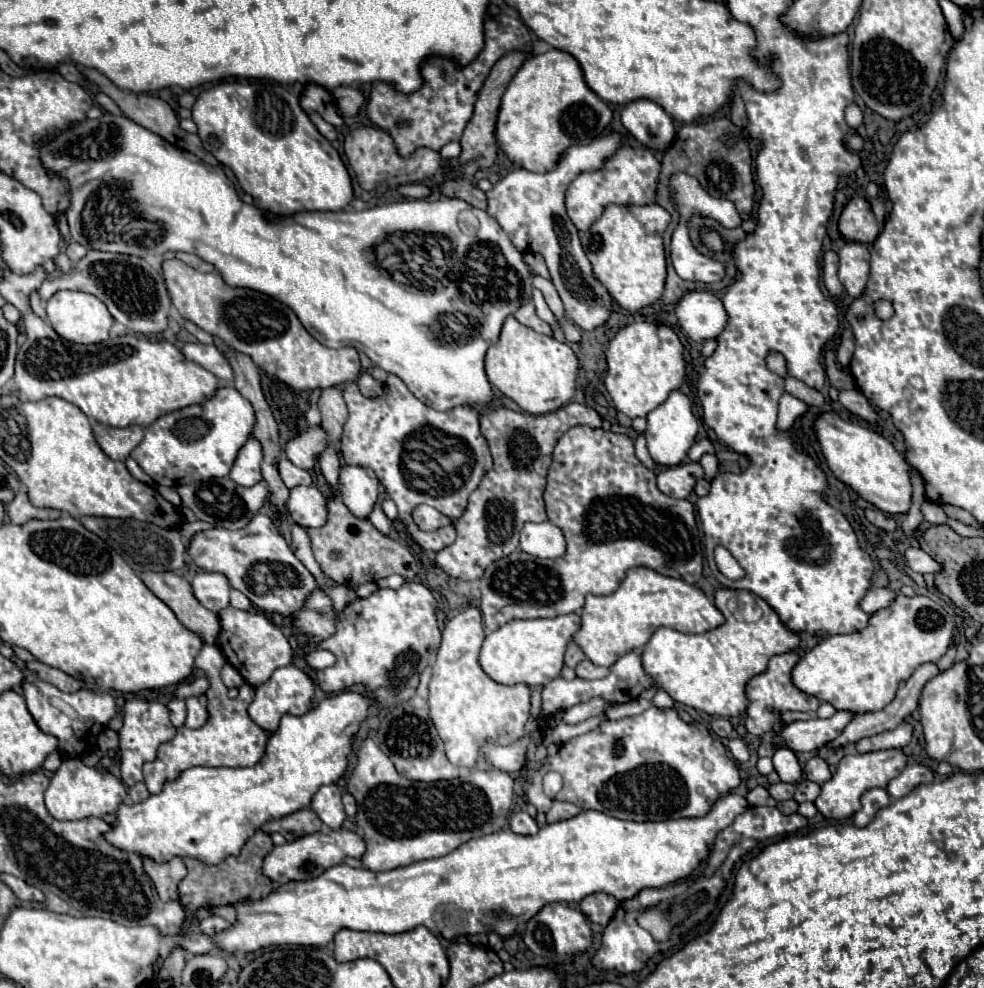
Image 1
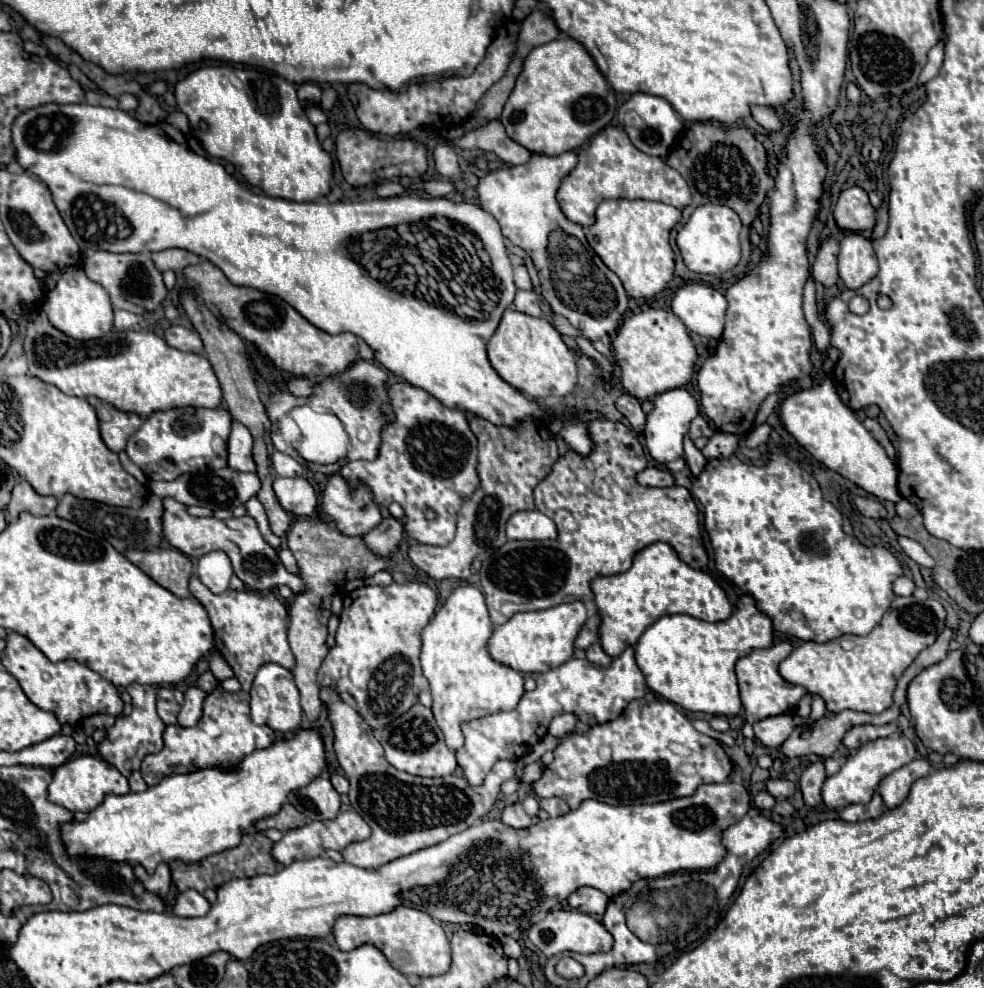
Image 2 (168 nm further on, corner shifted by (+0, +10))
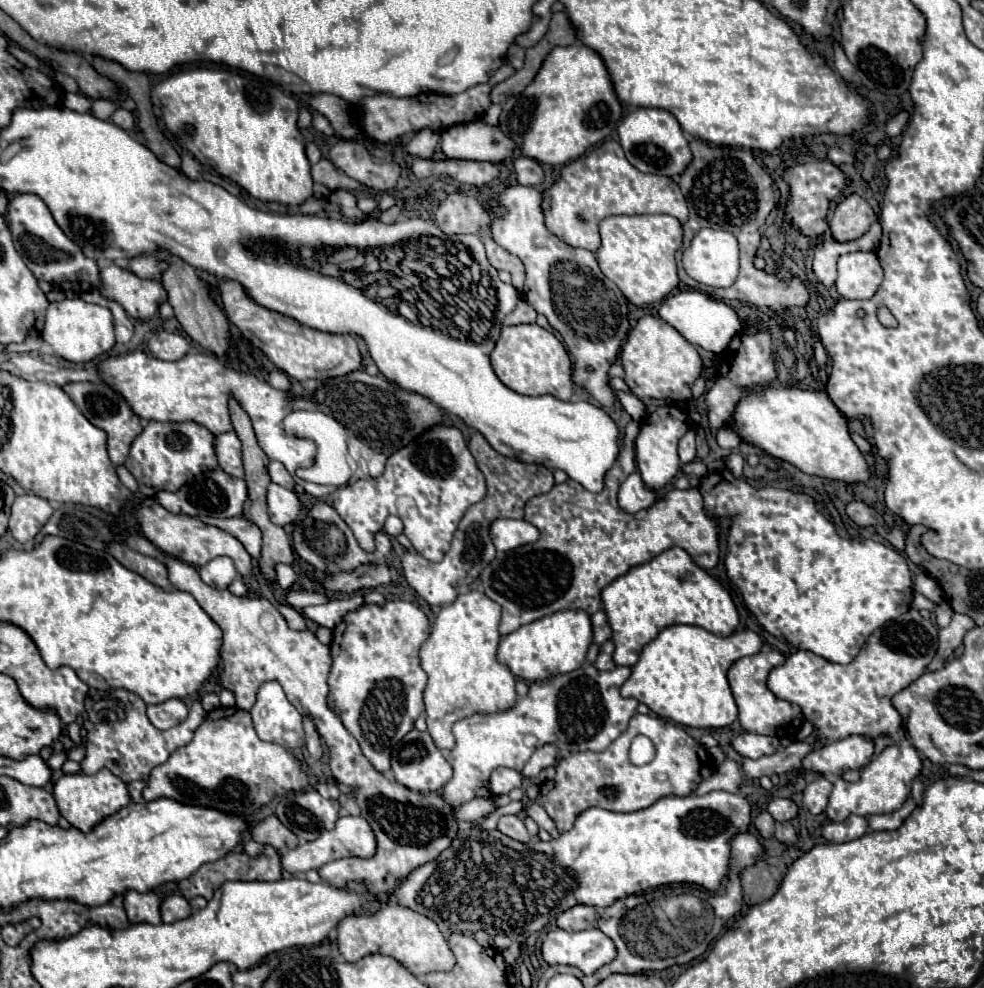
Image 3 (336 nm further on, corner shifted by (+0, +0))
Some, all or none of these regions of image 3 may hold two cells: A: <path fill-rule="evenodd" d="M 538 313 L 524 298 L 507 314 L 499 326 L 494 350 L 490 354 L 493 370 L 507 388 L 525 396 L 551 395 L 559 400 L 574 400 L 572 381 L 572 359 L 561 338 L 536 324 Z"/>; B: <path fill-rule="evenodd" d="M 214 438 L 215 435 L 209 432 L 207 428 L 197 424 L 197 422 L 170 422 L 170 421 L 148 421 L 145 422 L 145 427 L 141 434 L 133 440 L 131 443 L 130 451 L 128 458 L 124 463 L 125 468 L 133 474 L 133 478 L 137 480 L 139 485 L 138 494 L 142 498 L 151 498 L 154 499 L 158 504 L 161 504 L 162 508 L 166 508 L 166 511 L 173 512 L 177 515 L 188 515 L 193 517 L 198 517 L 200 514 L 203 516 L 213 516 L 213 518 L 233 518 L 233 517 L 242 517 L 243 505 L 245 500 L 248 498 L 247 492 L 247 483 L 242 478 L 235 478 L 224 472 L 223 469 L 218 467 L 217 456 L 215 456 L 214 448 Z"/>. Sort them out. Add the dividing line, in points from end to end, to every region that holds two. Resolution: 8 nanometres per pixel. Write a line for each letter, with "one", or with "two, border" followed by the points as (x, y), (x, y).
A: two, border (535, 323), (518, 323), (501, 325)
B: two, border (217, 467), (208, 473), (202, 473), (174, 491), (159, 491), (154, 498)

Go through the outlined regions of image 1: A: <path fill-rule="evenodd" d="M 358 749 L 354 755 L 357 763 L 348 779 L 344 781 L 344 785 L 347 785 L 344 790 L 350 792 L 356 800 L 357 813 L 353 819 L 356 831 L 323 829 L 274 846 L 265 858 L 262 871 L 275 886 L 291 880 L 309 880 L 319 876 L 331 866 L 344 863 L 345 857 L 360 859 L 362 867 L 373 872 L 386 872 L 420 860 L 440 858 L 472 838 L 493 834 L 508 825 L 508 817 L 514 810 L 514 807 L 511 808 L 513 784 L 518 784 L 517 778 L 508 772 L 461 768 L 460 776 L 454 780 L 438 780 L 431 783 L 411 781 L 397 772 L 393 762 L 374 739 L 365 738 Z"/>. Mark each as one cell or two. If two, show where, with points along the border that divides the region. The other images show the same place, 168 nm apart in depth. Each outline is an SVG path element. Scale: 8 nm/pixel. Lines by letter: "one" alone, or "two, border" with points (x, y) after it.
A: two, border (356, 830), (365, 840), (365, 851), (360, 859)

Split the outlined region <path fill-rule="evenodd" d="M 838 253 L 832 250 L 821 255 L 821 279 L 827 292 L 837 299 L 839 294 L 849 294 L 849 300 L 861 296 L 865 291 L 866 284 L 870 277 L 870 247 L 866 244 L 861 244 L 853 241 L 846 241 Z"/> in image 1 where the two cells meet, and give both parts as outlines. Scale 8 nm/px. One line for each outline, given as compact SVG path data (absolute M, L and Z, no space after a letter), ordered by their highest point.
M846 241L838 251L838 277L843 294L849 300L861 296L870 277L870 247L853 241Z
M829 250L821 255L821 279L831 297L843 296L844 289L838 277L838 253Z

